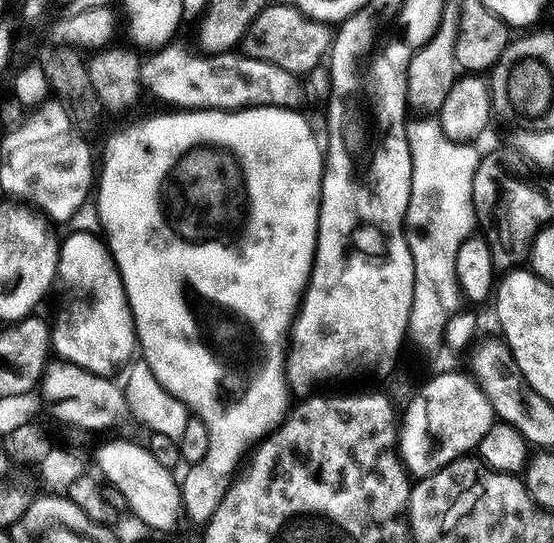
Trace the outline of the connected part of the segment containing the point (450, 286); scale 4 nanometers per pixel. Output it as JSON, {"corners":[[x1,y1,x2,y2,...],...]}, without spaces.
{"corners":[[415,118,406,129,411,151,411,191,407,207,412,209,407,209,405,224,412,227,412,235,406,237,415,265,411,307,416,307,416,315,452,317,462,303,461,284,452,283,452,274,456,272,452,268,452,255,458,255,462,241,475,228,476,217,470,212,474,196,468,192,468,179,474,181,472,167,478,167,481,154,473,144,450,141,435,118]]}

